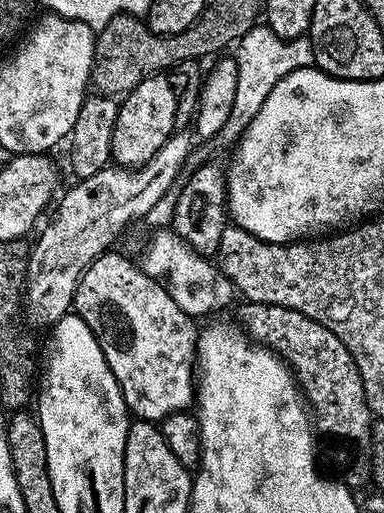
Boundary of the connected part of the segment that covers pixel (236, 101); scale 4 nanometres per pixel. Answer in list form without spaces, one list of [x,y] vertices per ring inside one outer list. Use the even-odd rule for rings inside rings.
[[[263,23],[256,24],[237,42],[233,56],[237,63],[237,95],[233,95],[233,111],[229,111],[229,119],[225,119],[225,124],[221,126],[221,131],[217,131],[217,135],[209,138],[209,145],[215,153],[227,147],[229,149],[238,142],[248,123],[254,119],[257,111],[261,111],[261,103],[269,99],[269,91],[273,91],[273,87],[277,87],[285,75],[308,68],[315,60],[313,47],[306,36],[286,41]]]

